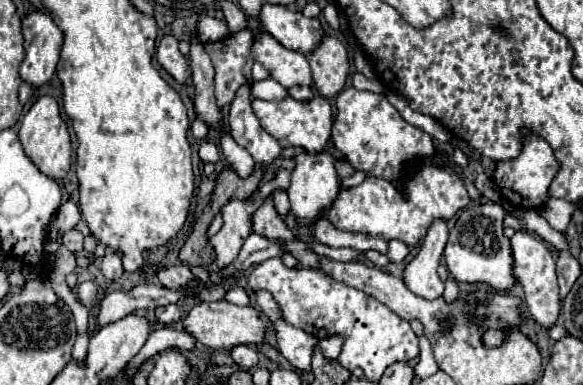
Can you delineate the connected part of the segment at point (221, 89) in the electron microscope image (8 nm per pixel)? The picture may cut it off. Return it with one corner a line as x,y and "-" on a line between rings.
249,30
231,32
221,42
203,44
215,66
215,98
221,108
231,104
241,86
251,84
251,44
253,36

